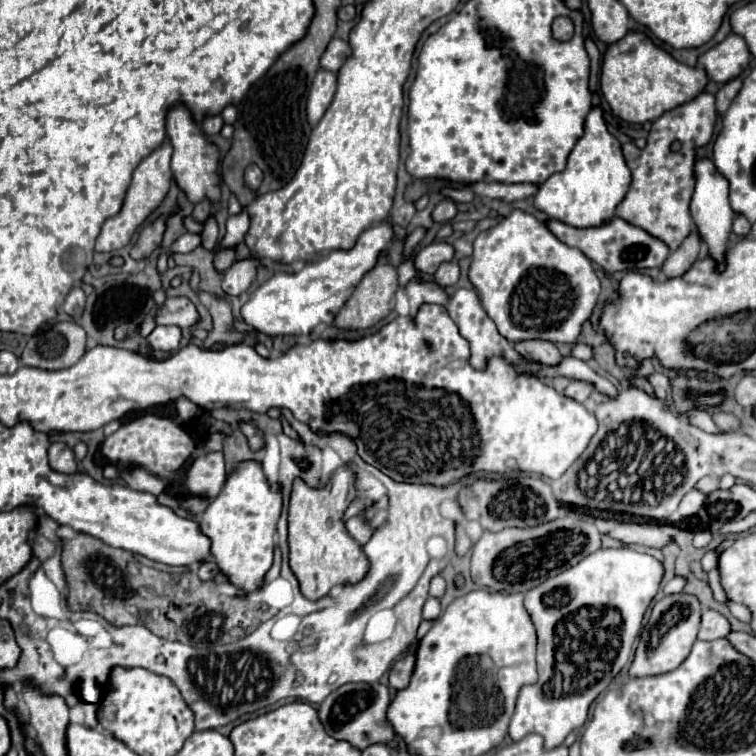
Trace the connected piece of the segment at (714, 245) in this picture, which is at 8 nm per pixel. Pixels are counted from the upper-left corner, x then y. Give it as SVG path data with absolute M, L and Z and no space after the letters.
M696 159L694 177L696 177L696 185L694 185L694 195L692 195L692 203L690 203L690 213L692 213L698 233L702 235L702 241L708 245L708 255L714 257L718 261L718 265L722 267L726 241L728 241L728 235L732 231L732 221L734 221L734 211L730 209L730 203L728 203L726 179L722 179L722 175L718 175L718 169L714 167L712 159Z

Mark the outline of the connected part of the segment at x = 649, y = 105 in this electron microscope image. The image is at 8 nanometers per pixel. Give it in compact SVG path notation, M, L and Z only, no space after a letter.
M628 31L620 41L610 43L600 71L600 87L614 115L628 123L646 123L662 113L692 101L704 91L708 79L702 67L690 67L676 61L642 31Z

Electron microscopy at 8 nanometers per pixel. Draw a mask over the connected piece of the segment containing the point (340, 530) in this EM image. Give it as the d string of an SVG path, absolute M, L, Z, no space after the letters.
M350 465L336 469L326 487L308 487L302 479L294 481L290 509L288 509L288 545L290 545L290 569L300 581L302 595L316 601L336 583L356 583L366 575L366 557L360 545L350 537L344 525L344 511L356 499L356 477Z

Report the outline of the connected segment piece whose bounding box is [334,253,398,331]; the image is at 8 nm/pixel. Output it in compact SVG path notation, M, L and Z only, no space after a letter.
M380 255L378 265L358 283L358 287L354 289L352 297L344 303L342 311L338 311L336 319L334 319L334 327L338 329L370 329L374 327L380 319L388 317L390 311L394 309L394 293L398 291L398 275L396 275L396 267L388 265L386 255Z

